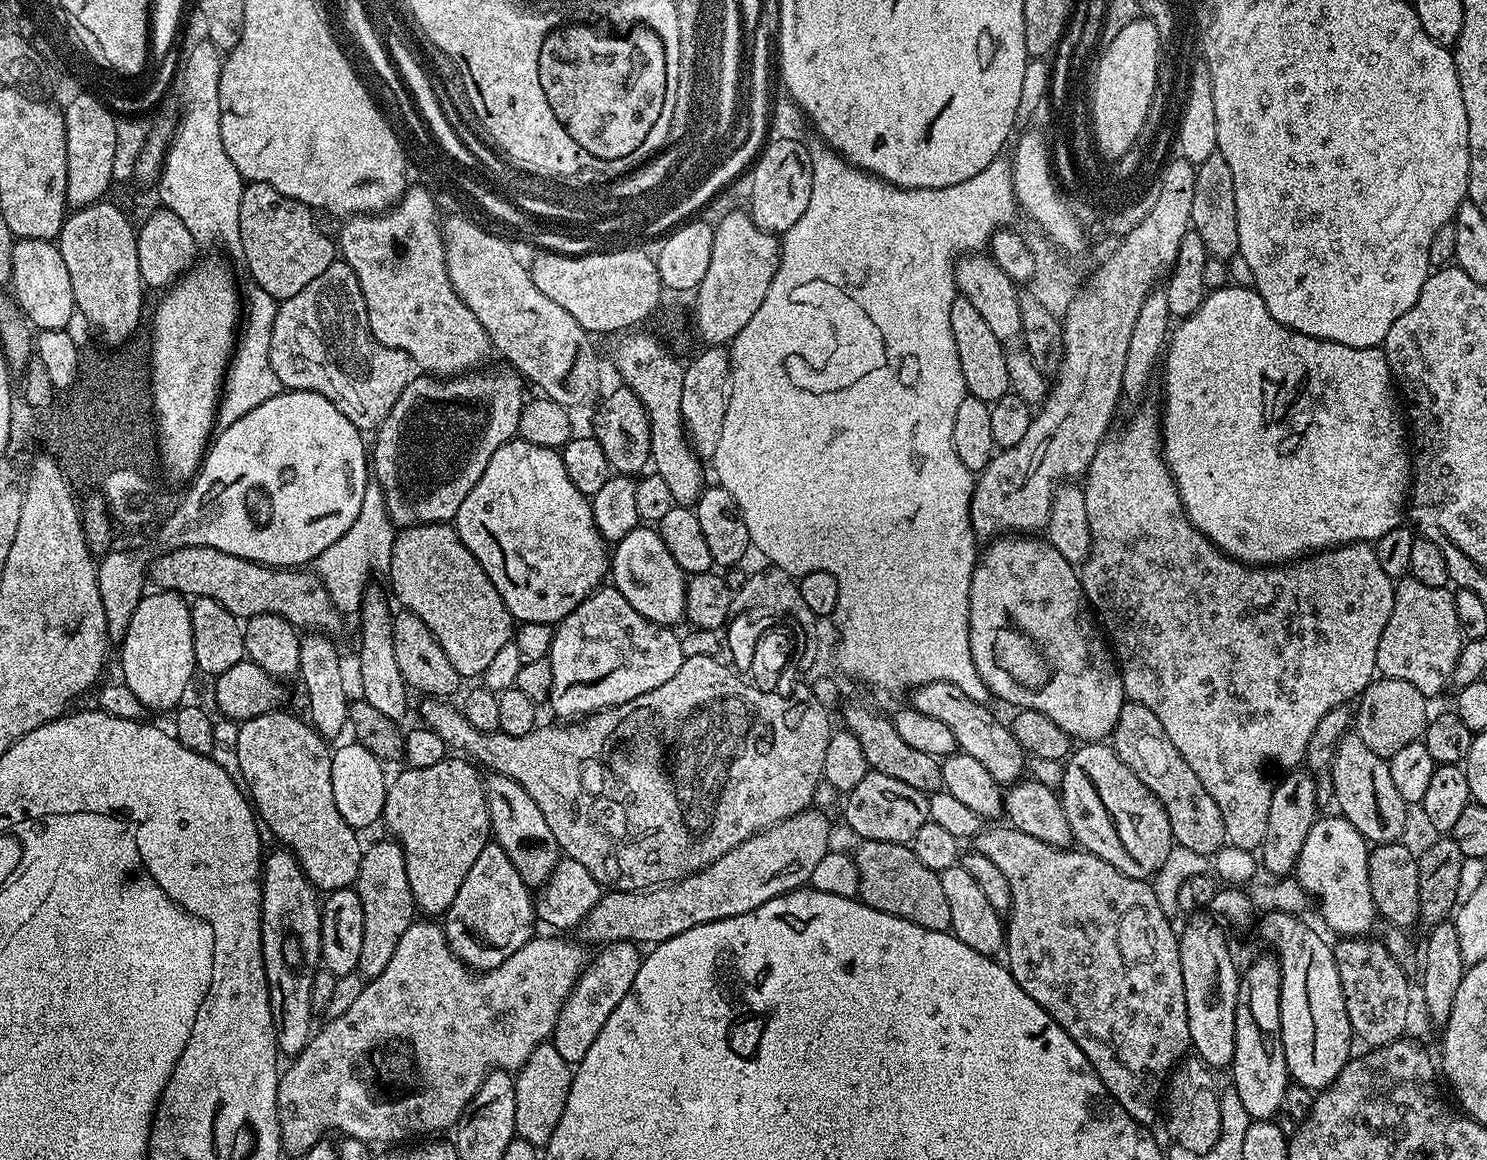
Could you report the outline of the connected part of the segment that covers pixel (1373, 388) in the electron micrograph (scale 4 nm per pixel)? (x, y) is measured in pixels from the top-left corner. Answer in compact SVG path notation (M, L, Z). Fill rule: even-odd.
M1227 286L1216 291L1209 291L1205 295L1202 306L1194 310L1194 314L1183 317L1180 324L1171 329L1170 339L1166 344L1166 351L1162 356L1162 370L1164 366L1164 416L1162 412L1162 455L1164 463L1167 464L1172 481L1176 484L1176 489L1180 495L1180 501L1184 507L1184 512L1188 515L1190 523L1208 539L1215 548L1219 548L1225 556L1230 556L1234 560L1249 566L1280 566L1285 562L1295 561L1313 550L1327 550L1330 548L1339 548L1342 544L1359 544L1361 542L1375 542L1382 538L1390 530L1401 527L1402 521L1406 516L1406 505L1410 500L1410 489L1412 487L1412 473L1414 471L1414 460L1410 455L1410 440L1406 435L1406 420L1402 415L1402 404L1398 399L1398 389L1392 379L1392 371L1388 365L1388 359L1385 358L1380 348L1355 348L1354 346L1342 346L1342 342L1330 342L1329 340L1319 340L1310 338L1301 332L1290 330L1286 326L1279 324L1266 310L1266 302L1253 288L1237 288Z

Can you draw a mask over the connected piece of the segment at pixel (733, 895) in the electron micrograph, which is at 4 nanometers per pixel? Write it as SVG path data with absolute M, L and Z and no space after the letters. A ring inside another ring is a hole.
M809 810L794 814L789 820L778 822L764 832L746 838L734 850L722 854L710 866L706 866L693 876L687 876L675 881L671 886L657 886L638 892L618 892L608 890L601 895L600 900L586 914L580 923L578 936L585 945L603 946L605 944L618 944L621 942L635 942L637 945L655 946L682 934L682 930L690 930L694 926L702 926L706 922L714 922L722 918L734 918L738 914L746 914L766 902L788 892L795 892L811 881L818 862L829 852L828 839L832 836L832 824L829 813L819 810Z

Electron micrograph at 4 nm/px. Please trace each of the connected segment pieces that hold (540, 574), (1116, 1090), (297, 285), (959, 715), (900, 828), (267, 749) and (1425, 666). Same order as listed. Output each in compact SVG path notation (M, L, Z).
M513 438L507 440L498 450L494 450L494 458L490 458L490 462L486 462L486 470L482 470L482 478L478 478L474 490L470 490L470 494L466 494L466 502L462 502L462 506L458 506L454 527L460 536L460 541L467 546L470 554L474 554L474 558L490 578L494 590L498 590L502 602L506 602L508 612L516 622L542 622L553 626L559 624L566 618L566 614L570 614L590 593L605 583L610 572L610 548L600 537L600 531L596 529L589 497L582 495L578 486L574 486L574 482L570 482L560 452L555 448L534 446L525 440Z
M1011 826L1003 827L985 827L977 832L974 837L974 850L978 854L986 854L990 862L1002 869L1006 882L1010 882L1012 911L1006 916L1007 970L1014 982L1018 982L1018 986L1022 986L1022 990L1026 990L1026 994L1030 994L1030 998L1034 998L1034 1002L1038 1002L1038 1006L1042 1006L1042 1010L1046 1010L1046 1014L1050 1014L1050 1018L1054 1018L1054 1022L1058 1022L1058 1026L1062 1026L1062 1030L1070 1034L1070 1038L1074 1038L1078 1050L1086 1054L1090 1066L1094 1066L1098 1078L1102 1078L1106 1090L1124 1107L1126 1114L1130 1114L1130 1118L1142 1125L1152 1126L1152 1123L1155 1120L1157 1123L1158 1120L1158 1105L1161 1103L1169 1073L1185 1058L1192 1042L1186 1018L1186 990L1182 986L1182 962L1177 929L1172 929L1173 921L1162 910L1162 906L1158 906L1156 889L1147 879L1122 874L1122 870L1110 866L1110 862L1089 852L1072 852L1071 847L1055 848L1046 842L1038 842L1038 838L1030 838L1030 834L1022 834L1022 830Z
M266 182L245 183L242 202L238 202L238 249L244 255L244 264L252 275L255 287L266 290L277 302L294 298L326 266L338 258L338 248L316 225L313 209L307 208L286 194L278 194Z
M930 682L919 688L911 689L911 707L922 710L929 718L943 722L954 734L957 749L970 758L976 759L1001 786L1011 786L1021 779L1026 772L1026 753L1024 747L1014 738L1011 727L1004 724L991 712L988 704L974 702L974 698L966 698L958 686L950 686L950 682Z
M869 771L854 790L846 793L842 804L844 820L850 831L860 840L877 840L878 842L894 842L911 845L918 830L929 821L929 793L914 790L914 786L906 786L906 782L898 782L898 778L890 778L887 774Z
M288 710L267 712L258 718L243 721L238 728L238 761L241 767L243 787L250 797L250 803L259 820L268 827L271 835L281 840L281 845L296 857L304 877L313 888L327 894L339 888L351 888L355 885L360 869L362 843L357 829L347 824L338 812L334 802L333 783L331 781L331 760L333 749L307 719L299 720L291 716Z
M1410 574L1395 581L1394 610L1390 622L1382 630L1376 655L1376 671L1390 680L1410 682L1429 698L1435 698L1447 684L1453 683L1456 663L1465 639L1458 626L1458 610L1454 608L1455 595L1448 588L1426 586Z

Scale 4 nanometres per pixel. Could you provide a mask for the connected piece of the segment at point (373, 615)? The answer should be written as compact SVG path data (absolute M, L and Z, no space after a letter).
M368 586L361 598L358 618L360 618L360 652L358 659L362 666L363 700L370 702L374 710L386 714L386 718L397 722L403 721L408 712L408 696L410 689L404 683L398 670L398 662L394 659L394 638L392 637L393 609L388 609L389 597L380 588Z

